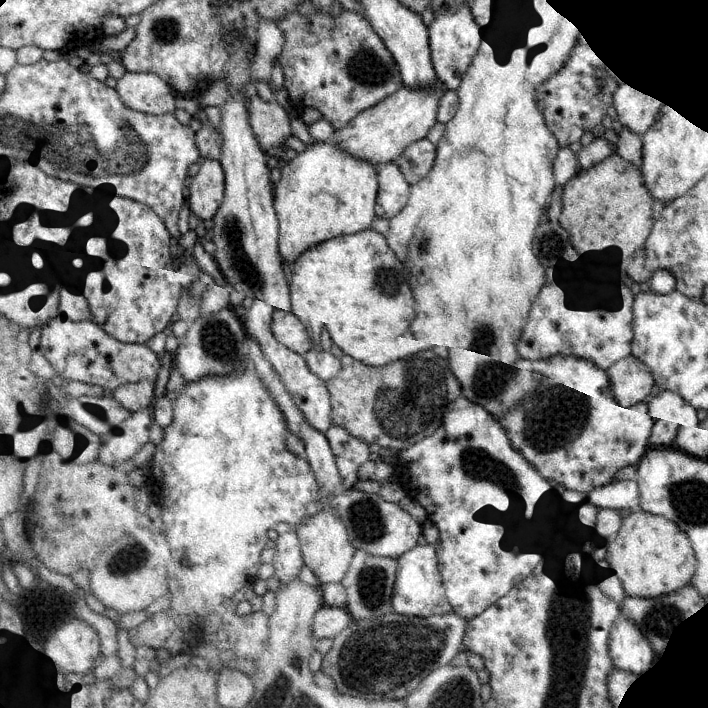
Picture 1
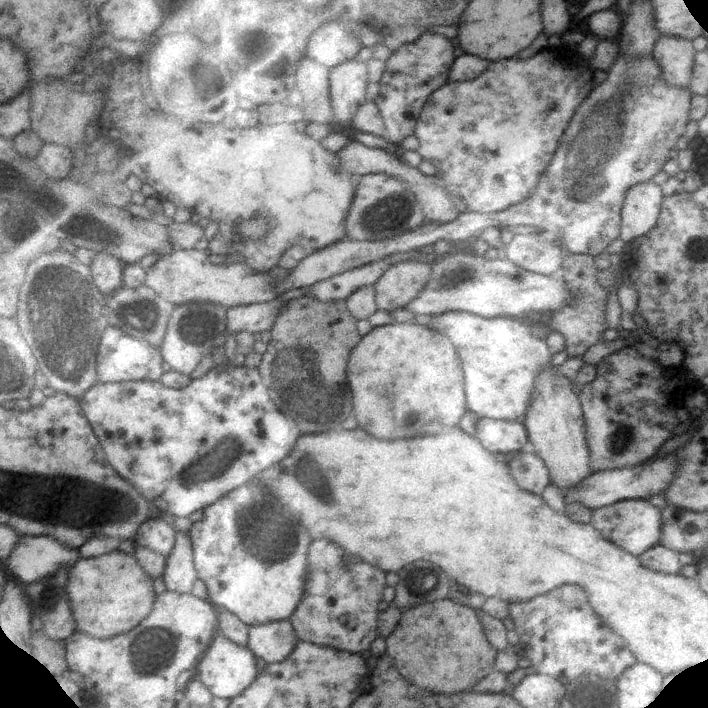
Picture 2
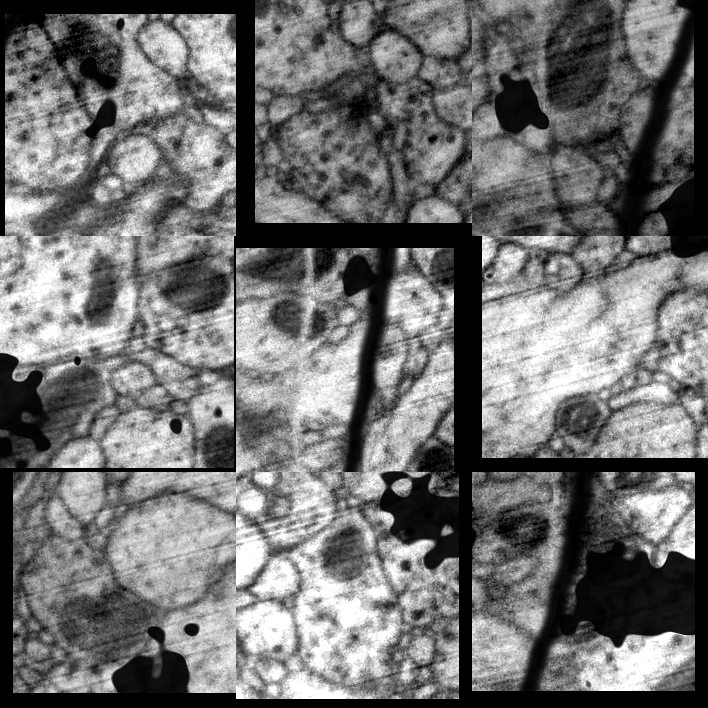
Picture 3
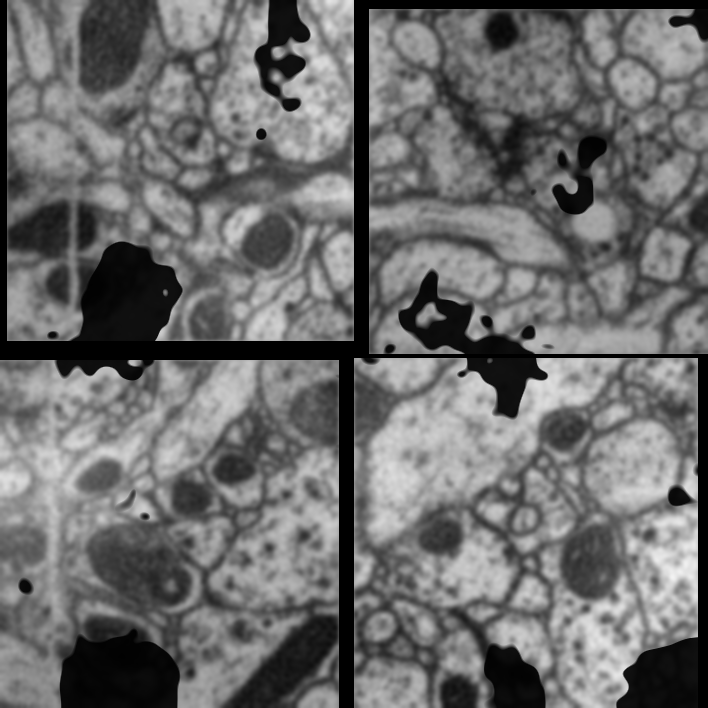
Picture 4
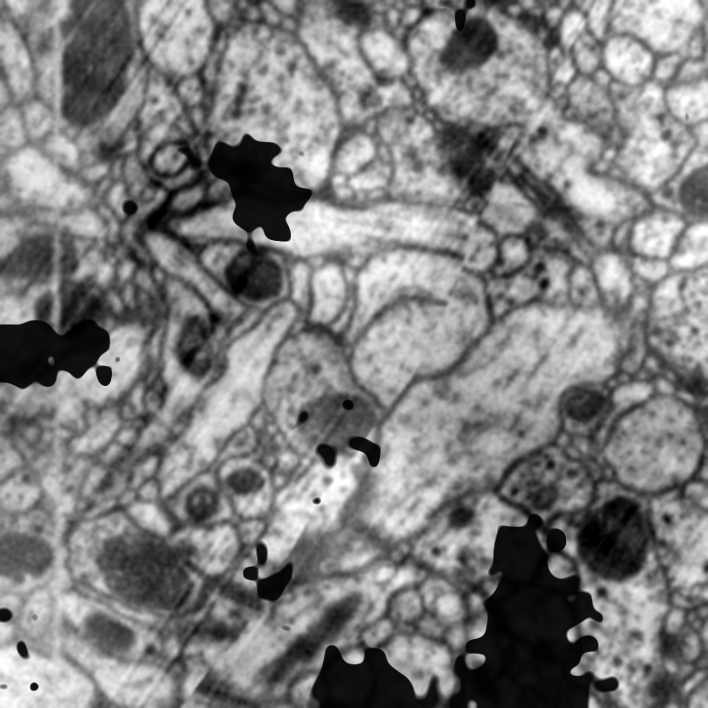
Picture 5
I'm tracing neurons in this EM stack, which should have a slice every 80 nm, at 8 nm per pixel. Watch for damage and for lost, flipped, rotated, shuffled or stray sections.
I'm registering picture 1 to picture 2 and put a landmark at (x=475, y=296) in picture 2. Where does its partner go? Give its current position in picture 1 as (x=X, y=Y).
(x=258, y=240)

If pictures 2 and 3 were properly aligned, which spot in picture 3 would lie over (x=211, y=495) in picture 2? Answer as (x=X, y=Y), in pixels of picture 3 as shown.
(x=128, y=309)

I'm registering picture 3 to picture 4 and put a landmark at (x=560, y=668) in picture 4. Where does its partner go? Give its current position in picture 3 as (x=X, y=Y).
(x=312, y=653)

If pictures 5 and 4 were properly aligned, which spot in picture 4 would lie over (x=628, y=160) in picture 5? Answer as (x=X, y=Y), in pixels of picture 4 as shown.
(x=632, y=185)

